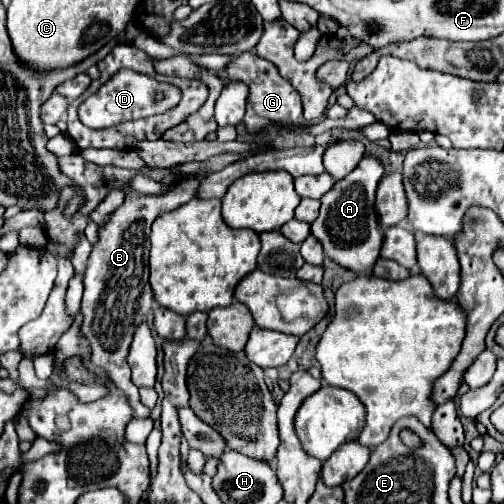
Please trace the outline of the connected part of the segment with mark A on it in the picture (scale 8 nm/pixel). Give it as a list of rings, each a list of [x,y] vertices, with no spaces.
[[[363,157],[363,161],[335,187],[321,197],[319,217],[311,223],[311,235],[323,245],[325,255],[337,265],[355,271],[357,275],[373,275],[373,265],[379,259],[383,243],[383,229],[375,213],[375,191],[383,177],[383,165],[375,157]]]

